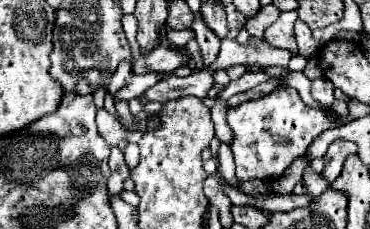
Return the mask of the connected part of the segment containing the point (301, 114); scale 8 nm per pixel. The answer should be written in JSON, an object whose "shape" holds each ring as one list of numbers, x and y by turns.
{"shape":[[277,87,273,93,245,101,227,111,227,123,233,129,233,155,237,165,237,179,275,181,301,155,305,155,311,141,325,129,337,127,321,109,307,107,293,87]]}

